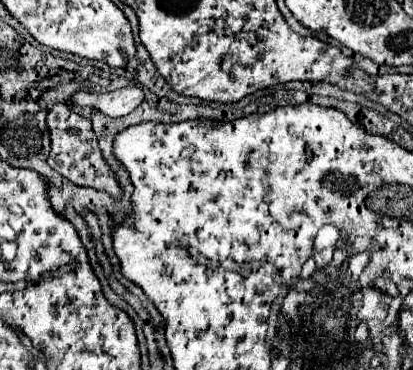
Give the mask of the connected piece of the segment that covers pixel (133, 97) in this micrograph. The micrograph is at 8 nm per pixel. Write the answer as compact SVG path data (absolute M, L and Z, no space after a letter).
M125 87L105 95L91 95L87 91L79 91L73 95L73 101L77 105L95 107L109 117L123 117L129 115L143 101L143 91L137 87Z

